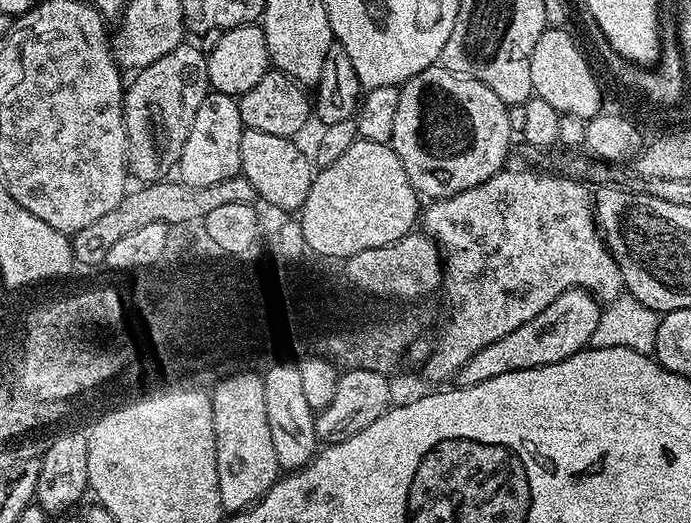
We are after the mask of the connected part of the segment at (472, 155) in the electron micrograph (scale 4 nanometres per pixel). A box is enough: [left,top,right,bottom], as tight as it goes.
[391,66,514,201]

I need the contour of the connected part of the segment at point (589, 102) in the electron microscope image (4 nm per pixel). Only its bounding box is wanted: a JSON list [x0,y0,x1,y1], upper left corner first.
[530,26,602,122]

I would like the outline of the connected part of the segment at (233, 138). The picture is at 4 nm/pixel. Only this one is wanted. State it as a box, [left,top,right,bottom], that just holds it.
[179,90,245,186]

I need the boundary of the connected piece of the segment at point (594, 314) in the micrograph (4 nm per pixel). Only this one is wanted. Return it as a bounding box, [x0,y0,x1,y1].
[455,288,601,388]

